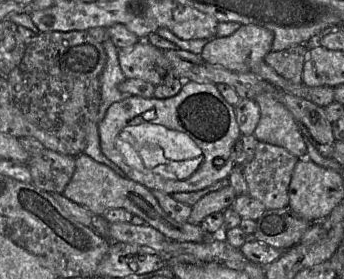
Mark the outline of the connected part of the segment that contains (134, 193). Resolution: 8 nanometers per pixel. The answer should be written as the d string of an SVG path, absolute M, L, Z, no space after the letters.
M84 153L76 156L74 174L62 195L87 208L92 213L101 216L110 209L126 209L134 216L142 218L147 225L157 229L166 238L172 240L202 242L210 238L199 225L189 223L188 221L179 223L171 219L147 187L125 176L120 176L108 166L95 161Z

